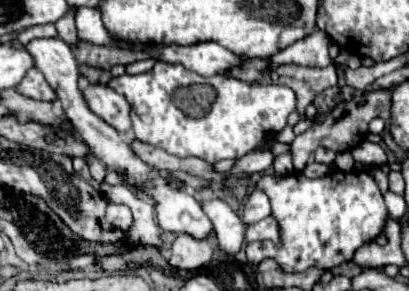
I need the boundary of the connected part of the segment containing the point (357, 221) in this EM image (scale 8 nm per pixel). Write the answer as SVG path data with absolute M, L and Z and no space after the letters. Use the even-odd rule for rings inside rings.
M298 171L286 173L286 175L268 173L256 183L256 189L264 191L270 199L272 217L278 221L282 247L278 249L272 241L254 241L254 243L246 245L246 257L254 265L258 265L262 259L270 257L288 273L306 271L310 267L334 269L346 261L352 261L354 251L360 249L364 243L374 241L382 233L384 223L388 219L388 209L384 205L382 193L380 193L376 181L372 179L372 175L366 171L348 171L348 173L332 171L320 179L308 179L306 175L302 175Z

